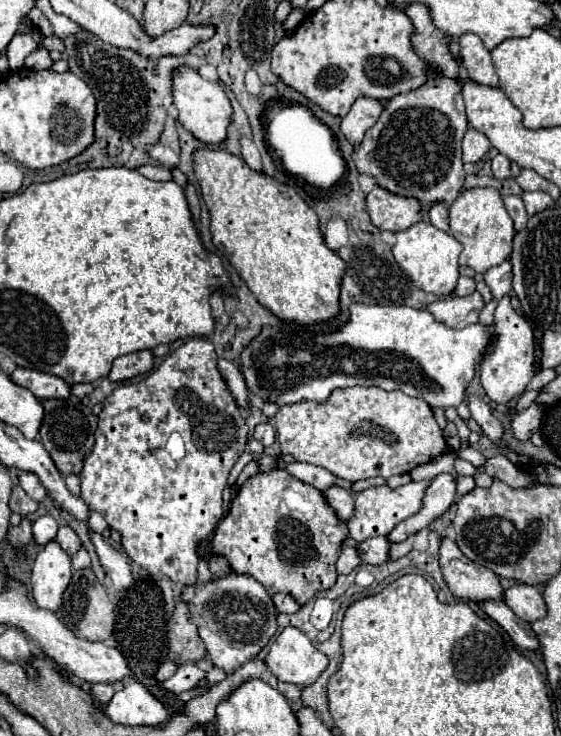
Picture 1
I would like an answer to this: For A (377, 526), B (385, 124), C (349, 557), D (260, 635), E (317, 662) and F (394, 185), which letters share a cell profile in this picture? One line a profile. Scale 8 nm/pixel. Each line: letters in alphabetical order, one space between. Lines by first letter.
A
B F
C
D
E

